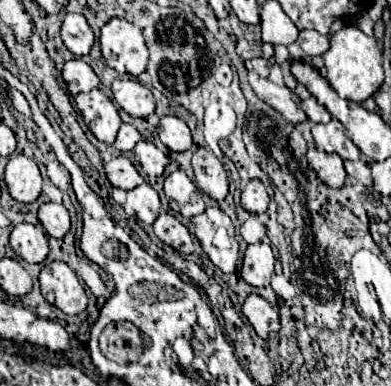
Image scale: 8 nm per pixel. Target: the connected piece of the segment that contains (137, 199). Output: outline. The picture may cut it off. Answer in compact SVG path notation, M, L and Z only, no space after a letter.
M145 182L127 192L123 208L129 216L135 216L145 224L153 224L159 214L159 194Z

